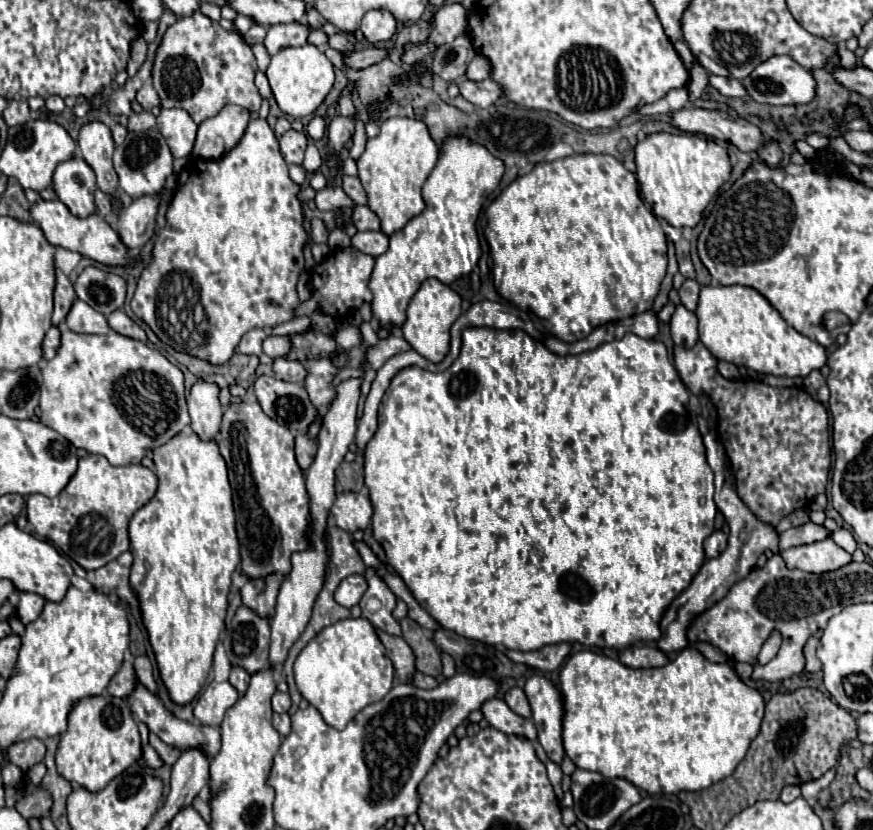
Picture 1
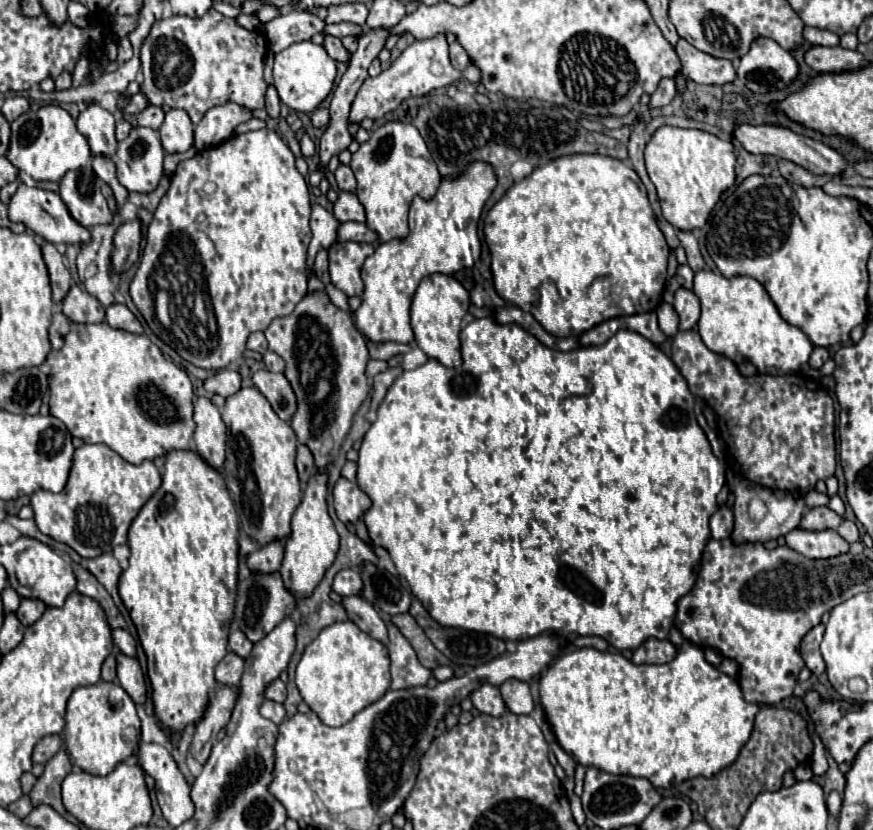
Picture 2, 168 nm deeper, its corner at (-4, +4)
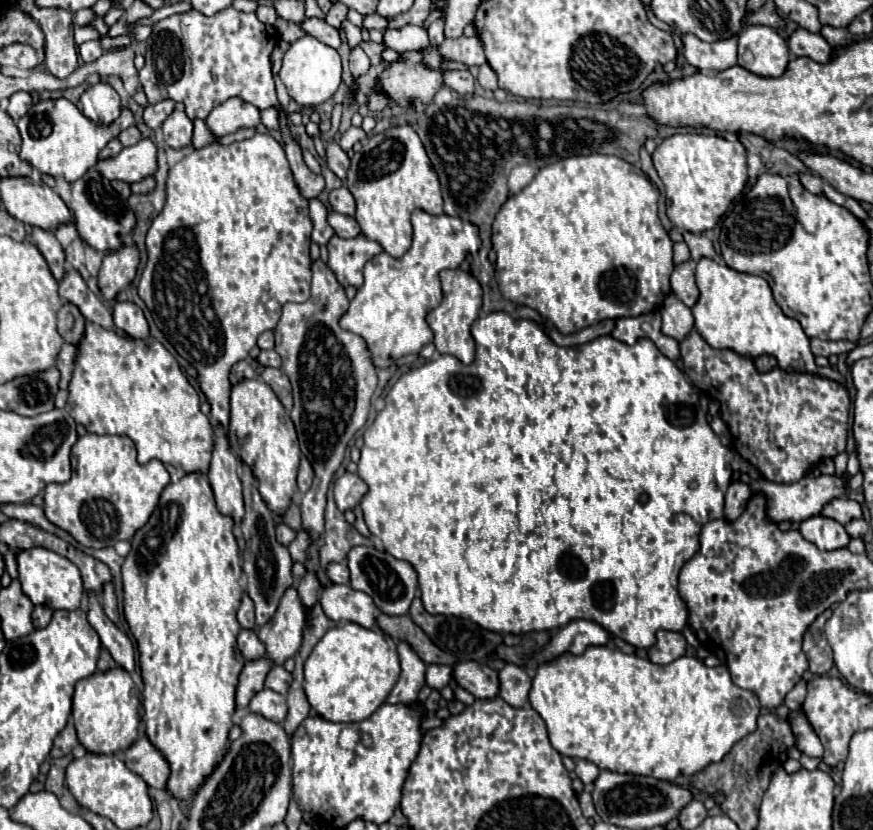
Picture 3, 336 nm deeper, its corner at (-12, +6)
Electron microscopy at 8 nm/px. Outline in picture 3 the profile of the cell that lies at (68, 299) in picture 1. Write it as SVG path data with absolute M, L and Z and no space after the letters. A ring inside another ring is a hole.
M34 227L30 231L30 239L32 243L38 247L38 251L44 255L54 279L62 279L64 277L64 249L62 245L58 243L58 239L54 237L52 231L44 231L44 229L38 229Z

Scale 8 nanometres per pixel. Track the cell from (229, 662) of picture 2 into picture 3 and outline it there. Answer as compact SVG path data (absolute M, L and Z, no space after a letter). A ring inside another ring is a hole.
M242 629L238 635L238 647L246 661L254 661L254 657L262 657L266 653L266 647L258 639L256 629Z

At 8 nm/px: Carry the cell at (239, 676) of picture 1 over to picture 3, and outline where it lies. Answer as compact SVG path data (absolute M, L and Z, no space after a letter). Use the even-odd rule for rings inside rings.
M244 593L242 597L242 605L238 609L238 621L244 629L254 629L254 603L248 597L248 593Z

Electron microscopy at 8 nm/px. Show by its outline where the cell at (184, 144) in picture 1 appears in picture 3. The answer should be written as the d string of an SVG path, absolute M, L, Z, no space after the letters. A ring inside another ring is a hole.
M172 111L166 121L162 123L162 133L166 145L172 149L182 149L192 143L192 121L186 117L184 111Z

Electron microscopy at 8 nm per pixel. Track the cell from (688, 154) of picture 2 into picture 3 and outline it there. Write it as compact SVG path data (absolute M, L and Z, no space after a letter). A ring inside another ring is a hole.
M675 133L664 139L652 153L654 167L666 189L666 213L672 225L690 233L712 229L726 213L728 205L746 185L746 149L740 141L726 141L718 135Z

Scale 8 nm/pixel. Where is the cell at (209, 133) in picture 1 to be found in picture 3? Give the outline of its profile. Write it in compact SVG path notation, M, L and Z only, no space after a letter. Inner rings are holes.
M238 97L228 99L222 105L214 107L206 117L206 125L218 137L234 133L244 127L256 127L258 123L260 123L260 111Z

